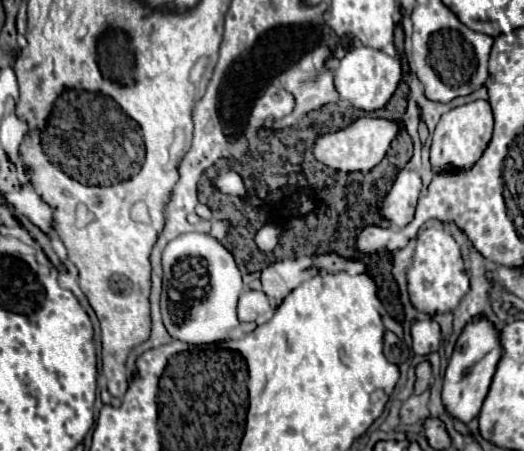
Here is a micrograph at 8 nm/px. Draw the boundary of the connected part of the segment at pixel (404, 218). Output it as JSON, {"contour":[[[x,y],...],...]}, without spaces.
{"contour":[[[403,169],[399,171],[385,199],[377,203],[377,209],[391,225],[405,227],[413,219],[419,193],[421,193],[419,173],[413,169]]]}

